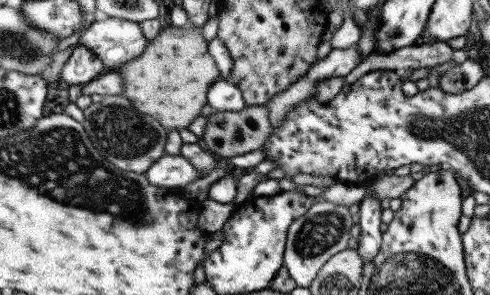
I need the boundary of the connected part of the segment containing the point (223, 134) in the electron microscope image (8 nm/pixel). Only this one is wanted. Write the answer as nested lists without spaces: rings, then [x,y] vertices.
[[[266,105],[248,106],[238,112],[217,111],[208,116],[208,123],[200,140],[206,150],[229,159],[232,156],[254,152],[263,147],[271,135],[272,129]]]

